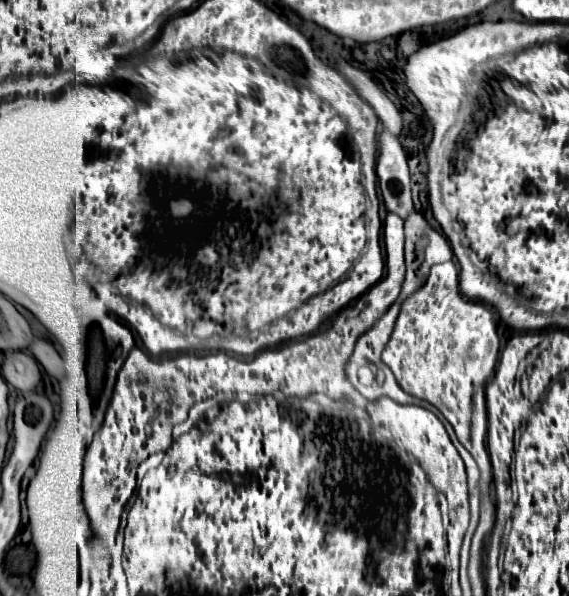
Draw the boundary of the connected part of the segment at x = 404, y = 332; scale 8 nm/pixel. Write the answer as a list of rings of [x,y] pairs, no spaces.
[[[441,263],[431,269],[427,283],[405,303],[395,331],[383,351],[397,383],[408,394],[434,405],[452,425],[456,436],[473,455],[481,471],[481,519],[473,535],[471,557],[483,557],[485,537],[495,525],[495,503],[491,501],[491,461],[485,449],[487,409],[485,383],[493,376],[499,358],[499,335],[491,307],[463,297],[455,265]]]

